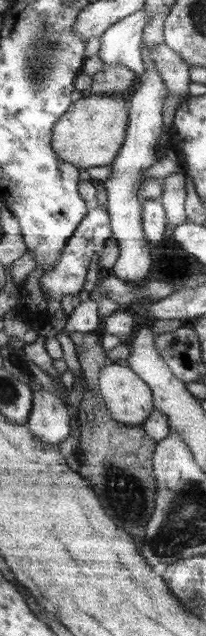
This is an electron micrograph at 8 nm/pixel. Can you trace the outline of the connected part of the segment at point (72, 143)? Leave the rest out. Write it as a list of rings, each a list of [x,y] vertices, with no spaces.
[[[93,93],[74,102],[54,127],[52,145],[55,153],[63,161],[86,170],[107,165],[111,167],[126,140],[130,120],[128,104],[125,96]]]

